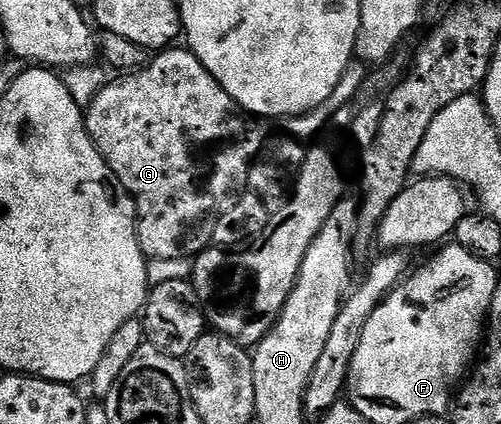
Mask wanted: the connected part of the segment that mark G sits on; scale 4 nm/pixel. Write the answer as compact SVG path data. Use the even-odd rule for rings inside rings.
M166 48L154 53L141 69L122 73L120 76L114 77L117 78L114 82L113 79L106 81L105 86L99 91L97 97L88 105L87 113L85 114L85 127L89 130L89 135L93 143L96 144L97 151L105 157L105 163L113 169L114 176L120 180L121 186L133 197L133 202L137 206L137 239L146 259L196 259L197 255L204 252L204 250L210 249L213 233L215 232L215 224L219 224L223 212L230 210L237 203L238 198L246 193L249 169L257 161L257 155L263 149L261 134L257 131L256 126L258 123L238 106L237 101L221 87L219 80L215 80L215 76L211 76L211 72L207 72L207 68L203 68L203 64L196 58L192 50L188 48L177 49Z

